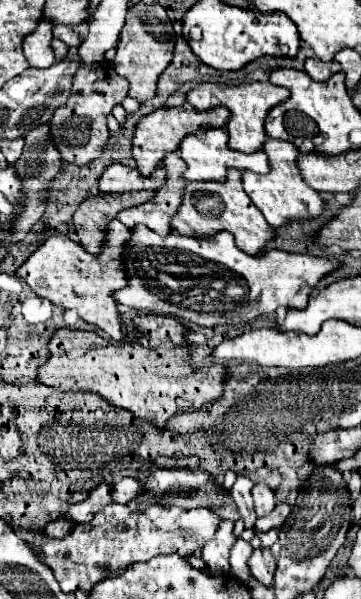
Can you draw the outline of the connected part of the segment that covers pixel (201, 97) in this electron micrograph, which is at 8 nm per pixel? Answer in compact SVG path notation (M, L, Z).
M251 82L243 86L215 86L215 84L201 84L187 94L187 102L195 110L211 110L215 106L227 106L231 110L231 122L227 124L229 130L229 148L239 150L243 154L251 154L263 148L267 142L265 134L265 118L271 108L285 102L291 92L283 86L275 86L271 82Z

